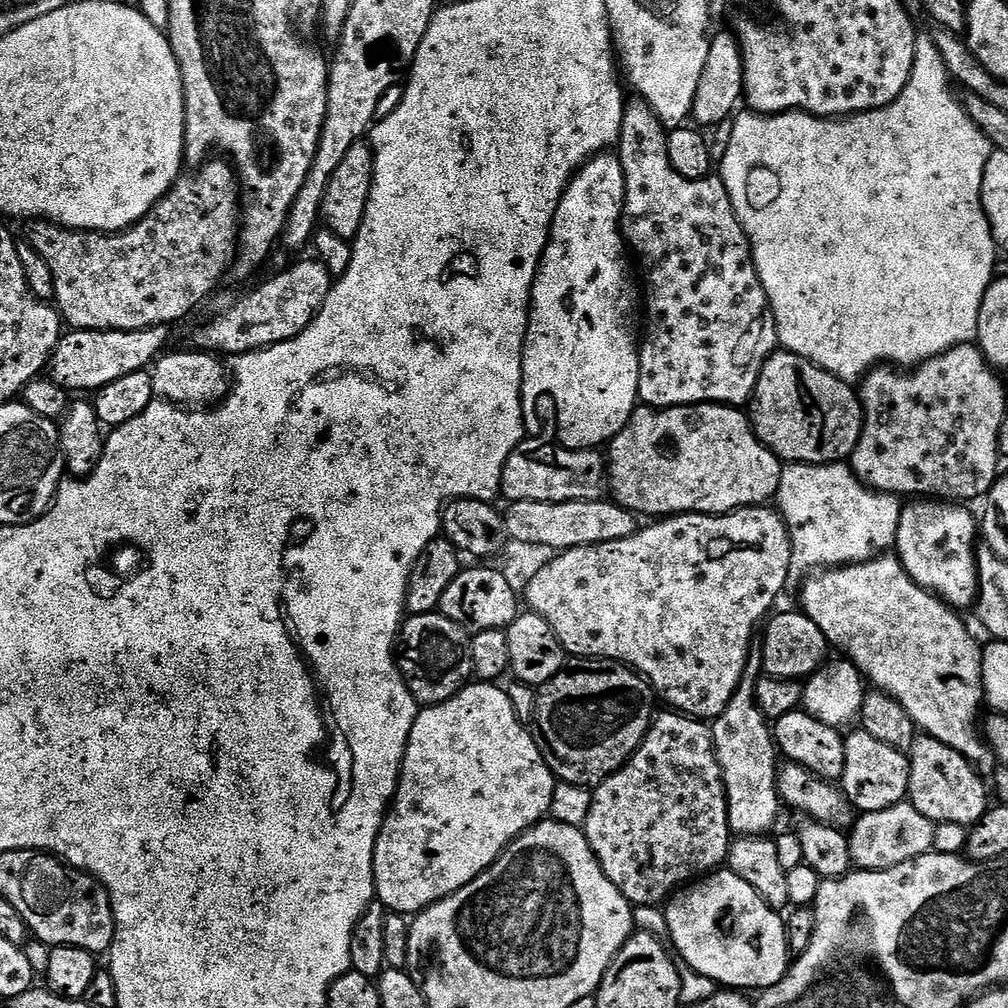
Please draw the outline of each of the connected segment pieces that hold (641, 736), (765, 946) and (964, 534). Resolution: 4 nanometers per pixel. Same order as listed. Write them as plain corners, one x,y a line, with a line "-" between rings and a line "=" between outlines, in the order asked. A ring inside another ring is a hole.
580,658
575,661
573,666
565,666
560,673
550,682
539,685
536,693
536,715
534,717
534,735
536,738
536,745
540,747
540,752
544,755
544,760
548,764
548,768
552,771
553,776
557,781
565,784
582,784
585,786
595,786
607,776
612,776
620,769
623,764
628,763
641,742
646,738
648,727
651,726
654,719
654,707
652,708
652,696
654,700
654,689
645,677
641,676
639,672
628,667
627,664
618,664
614,660
605,660
603,658
=
717,870
705,875
687,890
677,891
667,901
664,910
664,920
668,923
667,939
670,944
672,939
671,947
674,952
676,947
677,952
675,955
685,960
698,975
712,980
717,986
728,990
763,990
782,982
782,978
788,973
790,953
785,917
777,909
765,906
764,899
752,889
750,882
742,882
738,874
=
932,498
905,503
900,509
894,549
914,583
957,610
971,609
980,588
975,559
978,520
964,508
967,507
956,502
937,502

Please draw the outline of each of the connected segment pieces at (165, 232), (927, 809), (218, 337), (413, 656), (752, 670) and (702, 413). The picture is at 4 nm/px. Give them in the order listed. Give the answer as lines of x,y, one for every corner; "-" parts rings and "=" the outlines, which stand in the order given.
219,158
220,160
212,160
209,159
207,162
209,164
204,164
200,169
197,170
196,176
188,176
188,174
181,175
180,179
176,181
176,185
169,190
165,196
163,196
160,201
154,205
153,208
150,209
143,218
137,224
133,224
132,227
124,229
122,232
79,232
78,230
74,230
73,228
63,228
61,224
52,224
48,220
37,220
35,218
29,219
27,221
28,224
24,228
24,236
23,239
31,246
34,250
38,250
38,254
42,254
42,262
46,262
46,266
50,266
50,274
54,274
54,290
56,291
56,295
54,297
55,307
58,309
63,323
67,325
69,329
79,330
85,328
86,330
102,330
105,332
106,330
114,330
115,332
133,332
134,330
142,330
143,328
155,328
157,326
172,326
172,323
175,320
180,320
183,316
188,316
192,311
195,310
196,307
199,306
200,303
207,301
209,297
213,295
221,287
220,279
224,276
224,271
229,271
230,265
234,260
234,253
238,248
238,233
240,230
240,226
242,223
242,205
240,202
240,185
238,183
238,177
236,175
236,169
232,167
231,163
227,159
=
923,734
917,735
914,746
906,755
910,766
910,786
906,800
914,806
914,810
918,810
918,814
930,818
935,825
954,822
967,829
987,814
990,807
989,785
965,756
938,738
=
300,260
293,268
278,273
273,280
258,285
253,292
241,295
236,304
230,306
230,310
215,313
209,324
202,325
193,334
191,347
213,354
228,352
229,357
234,357
286,342
310,326
326,302
333,283
334,277
319,260
=
439,611
408,616
401,623
394,645
396,668
402,674
417,705
431,706
456,696
473,679
468,653
470,636
459,624
440,615
=
749,651
748,665
744,667
744,677
740,679
734,698
730,698
726,710
710,724
728,799
728,821
737,837
771,833
782,809
780,791
776,788
778,749
774,732
756,701
756,685
763,672
763,651
=
726,404
637,407
624,429
606,448
606,488
611,499
641,517
652,516
648,518
667,518
690,512
718,516
737,508
767,505
780,485
782,461
756,437
751,419
740,412
743,411
739,407

